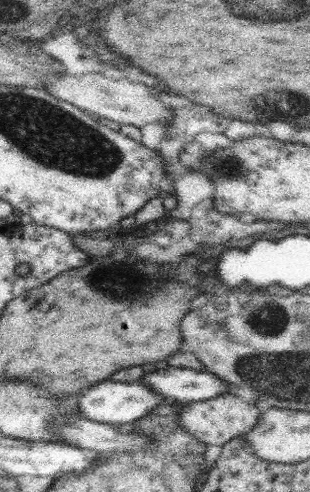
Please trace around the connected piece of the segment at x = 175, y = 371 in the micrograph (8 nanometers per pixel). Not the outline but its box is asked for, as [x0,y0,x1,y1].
[140,367,228,403]

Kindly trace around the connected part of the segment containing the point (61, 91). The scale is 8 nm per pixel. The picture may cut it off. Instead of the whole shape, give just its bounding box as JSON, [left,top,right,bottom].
[45,73,172,128]

